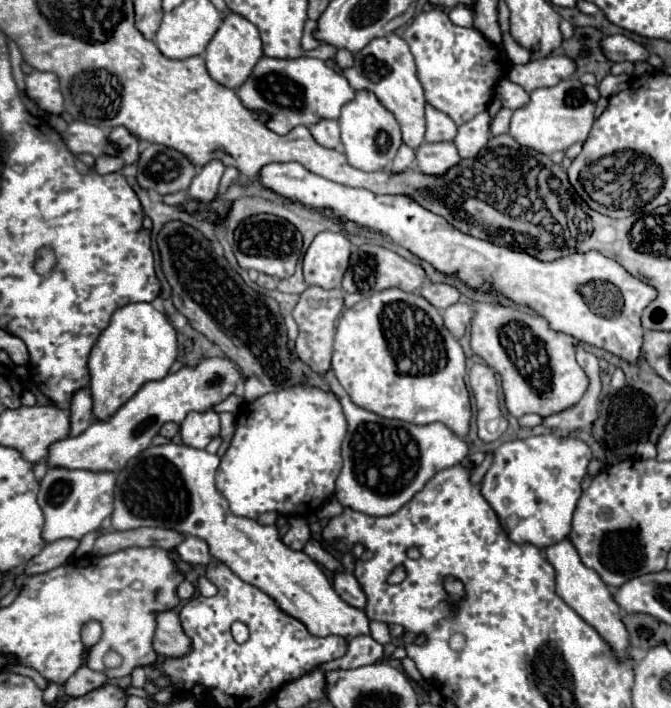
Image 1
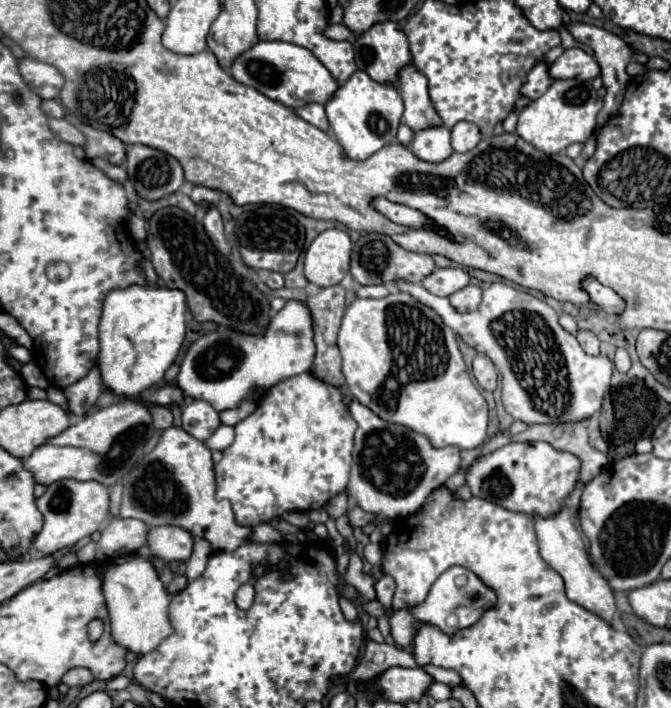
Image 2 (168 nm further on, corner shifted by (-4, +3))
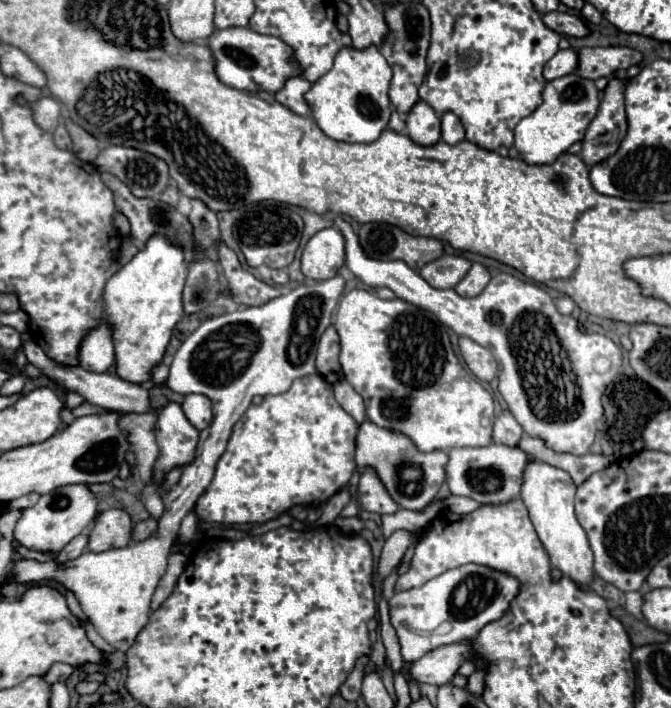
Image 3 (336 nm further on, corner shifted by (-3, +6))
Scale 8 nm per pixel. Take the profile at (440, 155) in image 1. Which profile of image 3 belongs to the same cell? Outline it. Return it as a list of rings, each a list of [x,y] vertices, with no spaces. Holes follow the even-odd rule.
[[[418,102],[406,116],[406,134],[420,146],[432,146],[440,142],[440,118],[426,104]]]

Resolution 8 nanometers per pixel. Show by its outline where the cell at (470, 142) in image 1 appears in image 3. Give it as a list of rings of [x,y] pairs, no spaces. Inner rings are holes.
[[[452,112],[442,116],[442,140],[448,144],[466,140],[466,130],[464,130],[462,122],[456,118],[456,114],[452,114]]]

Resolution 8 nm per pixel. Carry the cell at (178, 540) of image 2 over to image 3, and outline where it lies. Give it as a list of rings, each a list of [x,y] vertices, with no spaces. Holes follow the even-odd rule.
[[[152,518],[142,520],[142,522],[138,522],[138,524],[134,526],[132,540],[134,540],[134,542],[142,542],[142,540],[150,538],[150,536],[152,536],[156,530],[158,530],[158,522],[156,522],[156,520],[152,520]]]

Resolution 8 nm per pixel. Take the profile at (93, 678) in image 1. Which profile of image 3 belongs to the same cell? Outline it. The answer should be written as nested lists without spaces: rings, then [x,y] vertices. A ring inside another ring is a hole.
[[[56,664],[56,666],[52,666],[52,670],[48,670],[48,674],[44,676],[44,680],[46,680],[48,684],[66,682],[72,672],[74,672],[74,668],[72,668],[70,664]]]

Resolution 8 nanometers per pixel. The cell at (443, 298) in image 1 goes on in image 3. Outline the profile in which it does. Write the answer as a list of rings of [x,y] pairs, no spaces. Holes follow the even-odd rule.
[[[444,254],[436,262],[428,262],[428,266],[420,270],[420,276],[434,288],[454,288],[468,270],[470,262],[466,258]]]

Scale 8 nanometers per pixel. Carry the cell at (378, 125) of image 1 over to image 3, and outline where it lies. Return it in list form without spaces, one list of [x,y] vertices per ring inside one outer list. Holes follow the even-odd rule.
[[[342,48],[334,60],[332,70],[312,84],[306,100],[312,106],[312,116],[322,132],[334,140],[350,144],[370,144],[388,128],[392,102],[388,96],[392,80],[392,68],[384,62],[378,48],[366,50]]]

